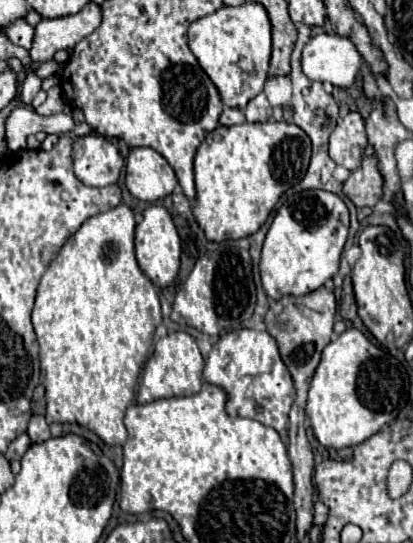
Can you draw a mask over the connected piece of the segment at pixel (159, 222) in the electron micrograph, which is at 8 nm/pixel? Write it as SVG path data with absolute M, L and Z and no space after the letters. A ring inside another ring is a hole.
M150 205L142 211L142 221L136 225L136 259L140 269L154 285L168 287L180 267L180 237L170 213L162 205Z

